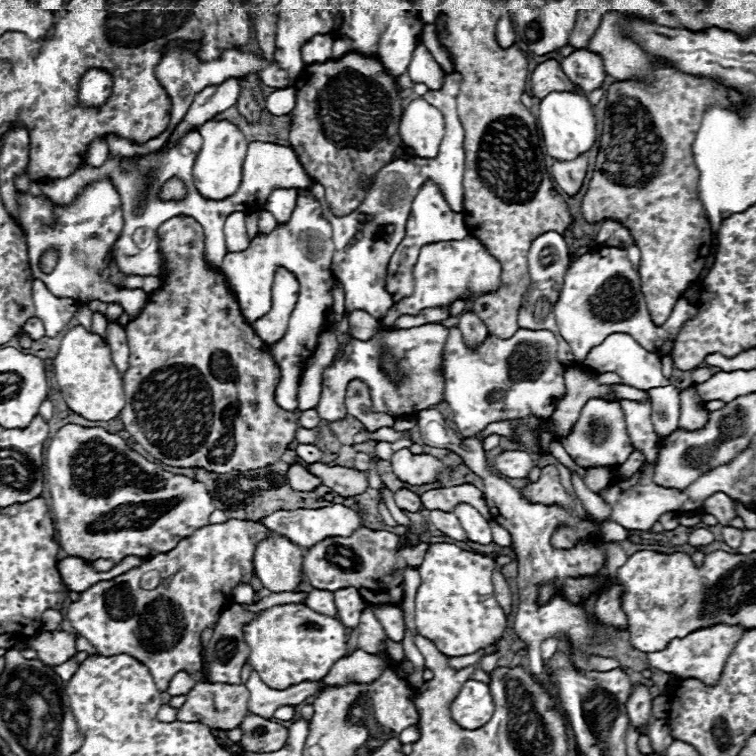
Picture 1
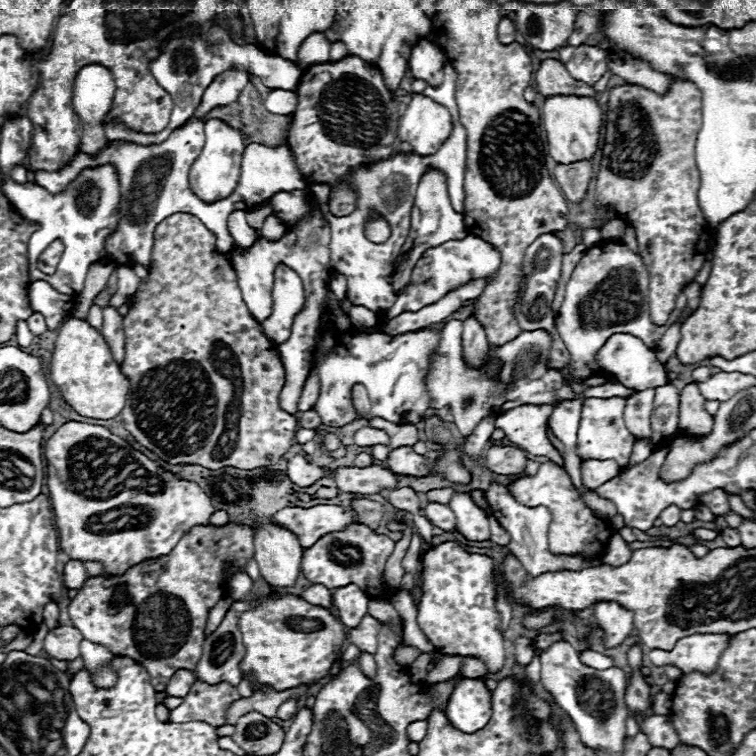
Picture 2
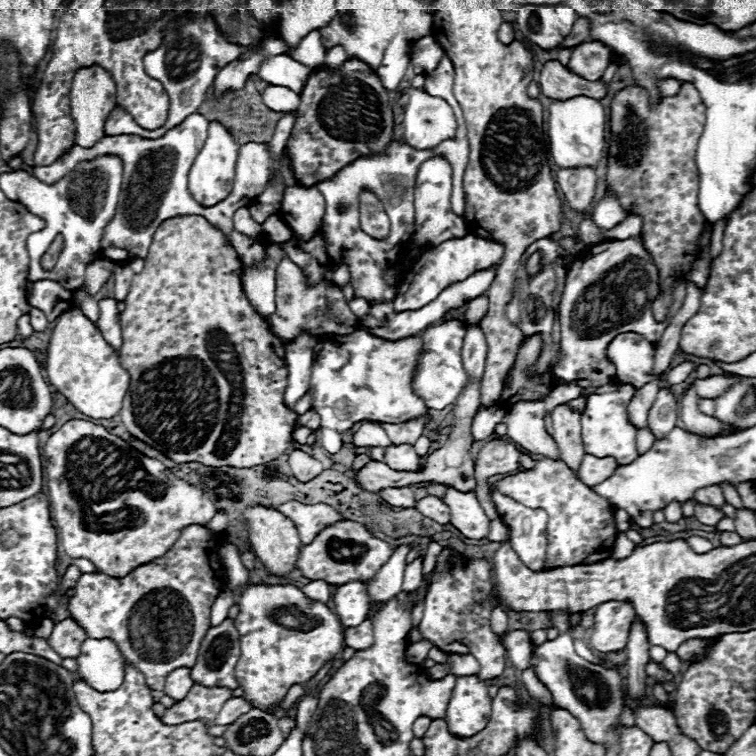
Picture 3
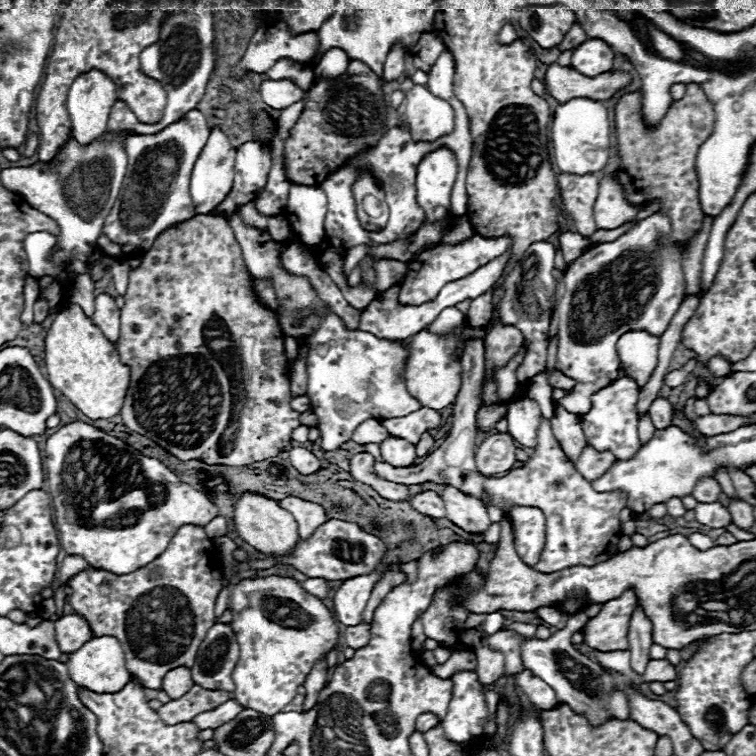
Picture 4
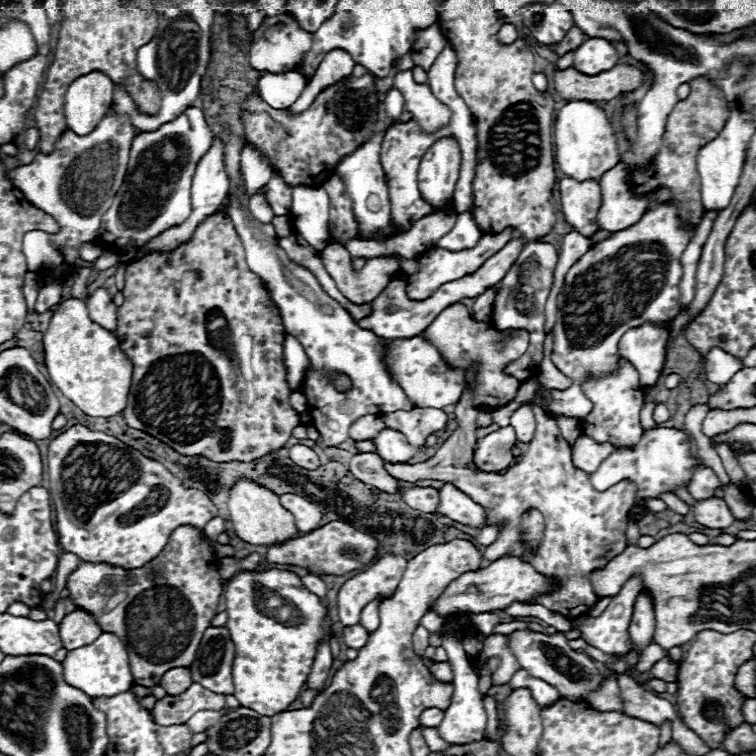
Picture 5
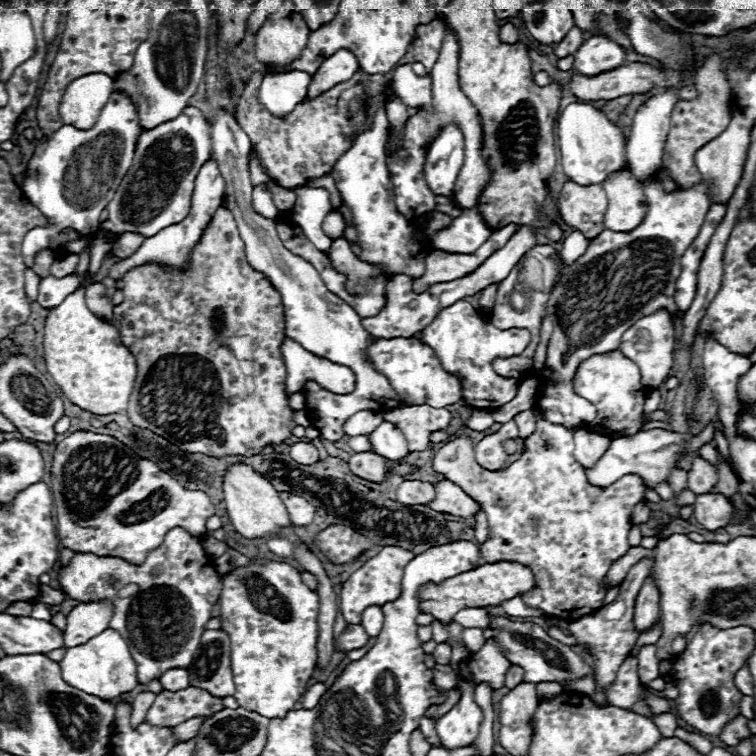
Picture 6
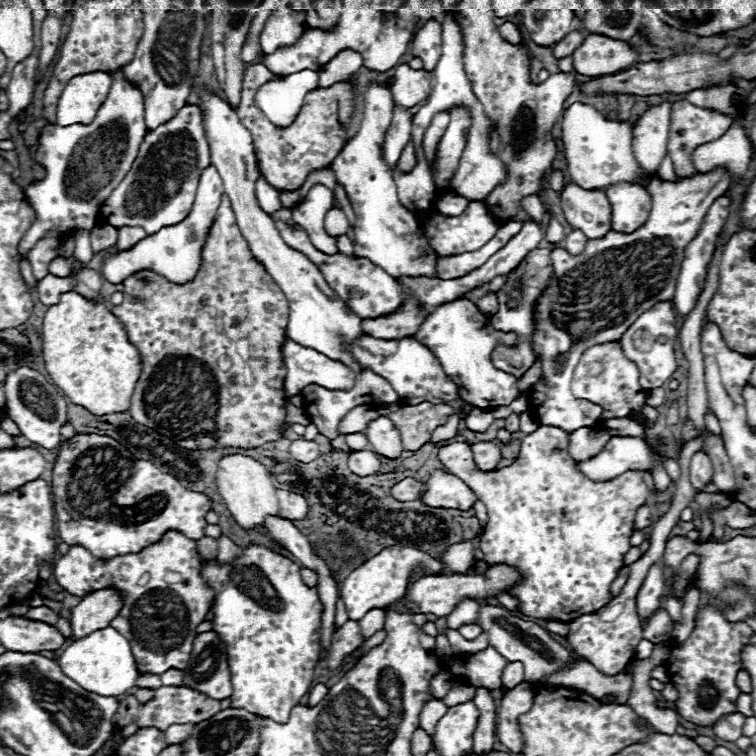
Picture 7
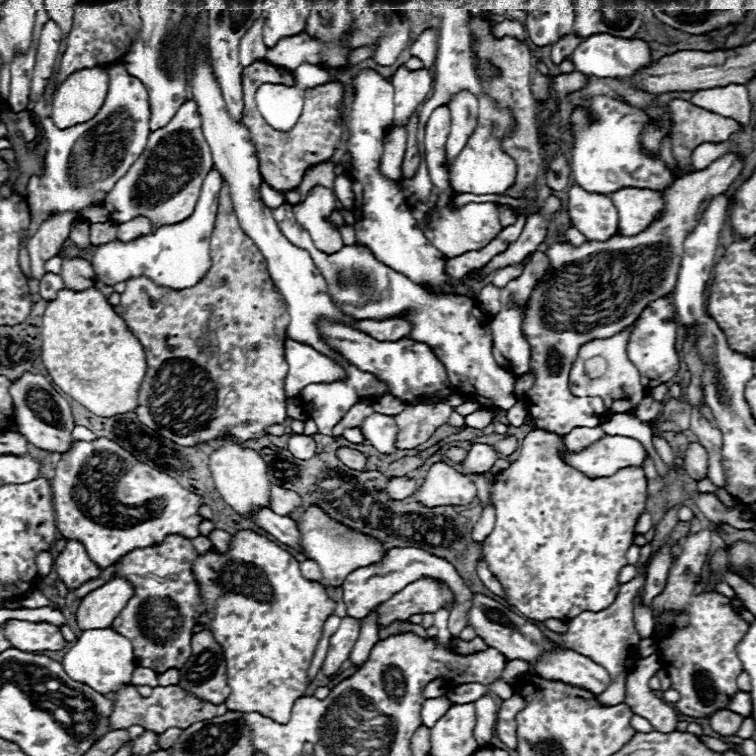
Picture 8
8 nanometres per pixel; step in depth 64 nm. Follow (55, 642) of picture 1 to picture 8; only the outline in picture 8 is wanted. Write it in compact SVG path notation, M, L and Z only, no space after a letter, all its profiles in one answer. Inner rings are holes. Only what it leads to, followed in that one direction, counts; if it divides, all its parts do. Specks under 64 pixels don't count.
M110 580L104 586L86 594L76 610L76 624L84 632L86 628L108 628L120 610L132 598L134 588L122 580Z

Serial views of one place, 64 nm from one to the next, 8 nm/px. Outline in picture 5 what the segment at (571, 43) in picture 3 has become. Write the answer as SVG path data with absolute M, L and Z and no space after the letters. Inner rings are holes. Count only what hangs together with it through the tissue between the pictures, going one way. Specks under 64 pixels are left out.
M574 26L574 28L570 28L570 32L564 36L564 40L554 46L554 50L562 56L562 54L566 54L566 52L570 52L570 50L576 50L584 40L586 40L586 34L584 34L578 26Z

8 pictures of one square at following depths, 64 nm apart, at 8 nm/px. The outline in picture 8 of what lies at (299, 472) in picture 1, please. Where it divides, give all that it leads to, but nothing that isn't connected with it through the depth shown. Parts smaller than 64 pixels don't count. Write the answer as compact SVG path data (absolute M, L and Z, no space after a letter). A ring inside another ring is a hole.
M294 434L294 436L290 436L290 440L288 440L288 450L292 452L292 456L294 456L294 458L308 460L310 456L314 456L314 454L316 454L318 446L316 446L314 438L304 436L304 434Z

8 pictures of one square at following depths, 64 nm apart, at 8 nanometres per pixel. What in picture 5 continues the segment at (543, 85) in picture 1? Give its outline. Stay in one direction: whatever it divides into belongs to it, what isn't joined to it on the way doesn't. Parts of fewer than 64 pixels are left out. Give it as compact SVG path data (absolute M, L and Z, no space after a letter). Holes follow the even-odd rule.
M618 64L596 76L580 74L574 68L554 72L554 90L564 100L612 100L622 92L638 88L646 80L640 68Z

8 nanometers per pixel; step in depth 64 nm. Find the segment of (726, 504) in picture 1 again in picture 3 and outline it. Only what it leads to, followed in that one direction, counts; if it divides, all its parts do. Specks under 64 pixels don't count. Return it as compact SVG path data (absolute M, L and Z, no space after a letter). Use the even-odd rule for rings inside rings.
M708 486L708 488L700 488L700 490L694 494L694 500L696 500L696 502L700 502L700 504L714 506L714 508L718 508L718 510L722 510L722 506L724 506L724 502L726 502L720 486Z

